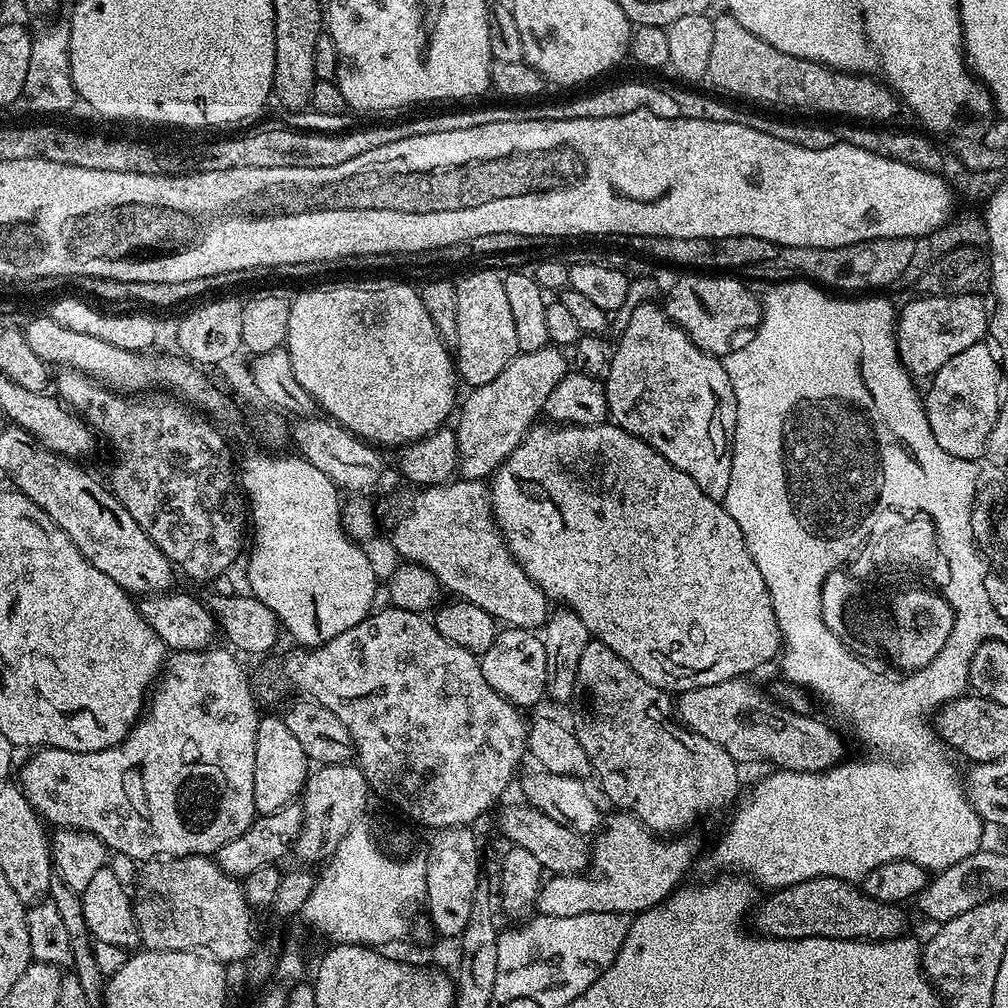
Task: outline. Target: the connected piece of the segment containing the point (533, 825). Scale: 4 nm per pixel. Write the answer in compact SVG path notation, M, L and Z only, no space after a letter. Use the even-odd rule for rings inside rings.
M520 802L502 809L500 828L508 838L509 845L530 850L530 854L534 854L534 858L538 858L538 862L544 867L545 873L554 876L578 876L589 867L589 841L579 836L574 830L562 826L562 822L554 822L554 818L542 814L527 803Z

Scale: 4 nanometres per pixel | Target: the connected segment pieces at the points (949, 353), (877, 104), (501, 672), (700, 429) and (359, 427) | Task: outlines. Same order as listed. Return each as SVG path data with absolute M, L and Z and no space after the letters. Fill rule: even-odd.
M963 292L955 294L924 294L921 300L912 300L899 309L896 318L896 349L904 369L913 378L931 378L954 354L970 350L981 343L990 332L990 304L980 294Z
M731 14L715 17L712 20L714 26L714 47L710 49L710 66L706 77L707 83L712 83L717 88L717 93L731 98L736 102L749 100L749 105L769 104L772 108L793 108L796 112L817 112L820 116L832 116L828 118L843 118L848 122L867 122L872 126L880 126L885 122L892 122L896 111L901 111L902 104L895 92L887 84L879 79L863 74L839 72L836 68L827 68L825 64L810 62L806 58L794 58L794 54L782 54L782 50L774 50L770 42L762 42L742 22L738 22Z
M505 627L497 631L490 650L479 657L480 669L490 686L504 700L509 700L521 710L529 710L540 699L544 700L547 690L546 653L541 637L526 628Z
M640 304L628 316L620 341L611 349L606 375L603 377L608 416L611 423L642 438L658 450L666 462L690 474L710 498L723 502L730 486L732 432L736 429L736 399L730 374L726 374L721 357L704 352L677 326L663 307Z
M392 280L389 284L376 284L373 288L363 288L360 284L328 284L325 288L308 288L297 296L291 297L290 326L288 327L288 339L286 347L290 354L290 366L294 366L294 378L302 382L302 390L310 394L321 409L325 408L327 415L335 420L341 428L348 429L361 440L367 440L373 446L385 444L391 450L399 449L406 444L412 444L415 440L426 438L431 432L437 432L449 423L448 415L455 413L458 408L458 396L456 400L456 384L458 385L458 373L454 363L453 353L445 341L438 334L426 306L422 306L422 298L415 287L408 284L399 284Z

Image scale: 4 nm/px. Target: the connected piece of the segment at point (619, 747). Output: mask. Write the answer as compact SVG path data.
M592 638L582 658L578 659L575 704L576 717L570 720L570 727L590 758L595 779L600 779L605 798L613 804L613 809L635 816L649 832L680 834L695 820L711 812L720 812L723 808L731 809L737 803L741 769L736 760L730 758L722 746L714 746L710 738L702 738L702 734L692 732L677 722L673 697L664 689L646 682L646 678L639 676L601 640Z

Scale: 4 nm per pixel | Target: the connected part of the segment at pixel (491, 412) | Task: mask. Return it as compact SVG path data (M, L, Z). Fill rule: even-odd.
M549 346L543 348L542 350L530 350L529 352L520 352L517 356L513 358L510 362L510 366L506 366L506 370L502 370L502 374L498 374L498 378L494 378L494 382L486 382L486 386L478 386L477 388L471 389L467 394L468 397L463 397L462 403L458 408L458 417L460 416L460 421L457 424L454 424L454 431L456 433L456 437L458 438L458 458L460 459L460 463L458 465L458 472L461 477L465 480L484 480L485 478L491 477L493 473L495 473L496 469L503 464L504 459L512 453L515 448L523 442L524 436L533 426L537 423L538 417L541 413L543 413L543 403L546 402L546 398L549 397L550 392L554 390L556 385L558 385L559 380L565 376L565 373L569 371L570 364L566 359L564 361L564 356L559 347Z

